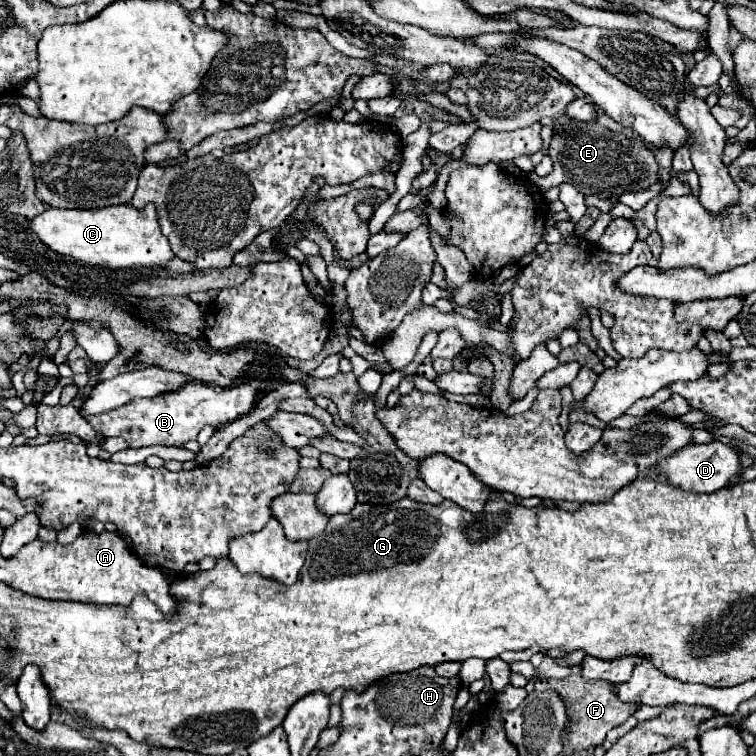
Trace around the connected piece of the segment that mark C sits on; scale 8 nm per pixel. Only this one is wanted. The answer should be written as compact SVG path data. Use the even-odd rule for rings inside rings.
M130 203L102 209L46 209L30 219L30 227L40 241L60 255L70 255L82 263L108 269L166 267L176 255L160 231L154 203L136 209Z

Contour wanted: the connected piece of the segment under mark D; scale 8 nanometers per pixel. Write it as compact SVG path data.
M718 439L712 443L704 443L704 445L688 445L684 449L680 449L676 455L664 459L658 463L658 469L662 473L666 473L670 477L670 483L676 487L684 487L686 491L718 491L722 487L728 485L730 479L734 479L734 475L738 475L742 471L742 461L740 461L740 451L736 451L730 445L720 443Z

